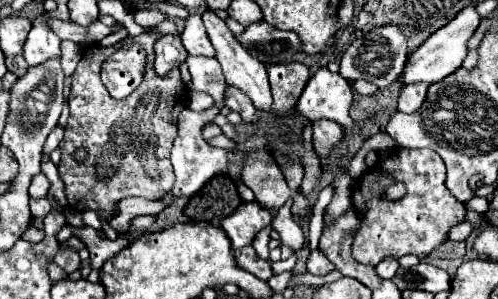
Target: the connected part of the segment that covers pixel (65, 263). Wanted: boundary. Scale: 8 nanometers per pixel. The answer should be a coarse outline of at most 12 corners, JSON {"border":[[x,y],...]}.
{"border":[[59,249],[55,261],[67,275],[81,265],[77,251]]}

